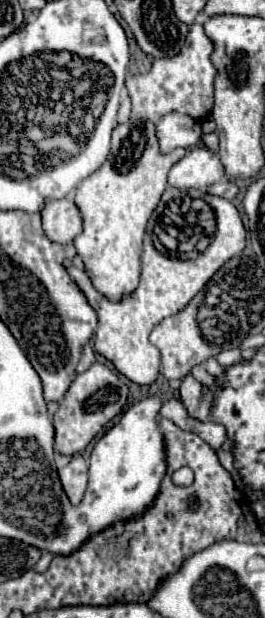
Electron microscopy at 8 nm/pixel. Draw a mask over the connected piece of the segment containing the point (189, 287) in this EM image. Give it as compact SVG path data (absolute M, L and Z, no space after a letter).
M168 187L164 191L164 199L162 205L156 209L156 215L152 219L152 223L158 219L160 211L172 201L172 199L180 199L180 209L186 211L184 215L184 223L194 223L194 225L202 225L202 237L208 239L208 247L194 259L180 259L180 257L168 257L166 253L158 251L152 243L152 237L146 235L144 237L144 251L142 251L142 275L140 275L140 285L136 287L136 291L132 291L130 295L124 295L120 301L110 301L108 297L100 295L90 277L86 275L86 271L76 269L76 267L68 267L70 277L74 277L74 281L78 283L78 287L82 289L82 293L86 295L86 299L90 301L92 309L98 313L98 329L96 329L96 339L94 339L94 347L100 355L104 355L108 361L114 363L114 367L128 377L130 381L138 383L138 385L150 385L156 381L158 373L160 373L160 353L158 349L148 341L148 335L152 331L152 327L156 323L160 323L164 317L170 317L174 313L178 313L178 309L184 309L186 303L206 285L206 281L230 259L236 257L238 253L242 253L244 243L246 243L246 229L242 225L242 219L236 211L236 207L222 197L214 197L208 195L208 191L204 189L188 189L188 191L180 191L176 187Z

